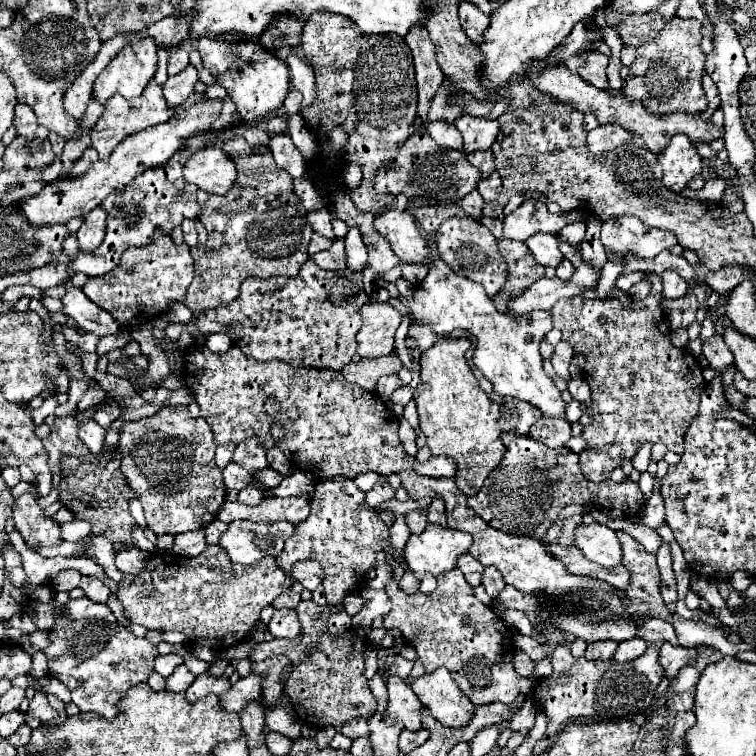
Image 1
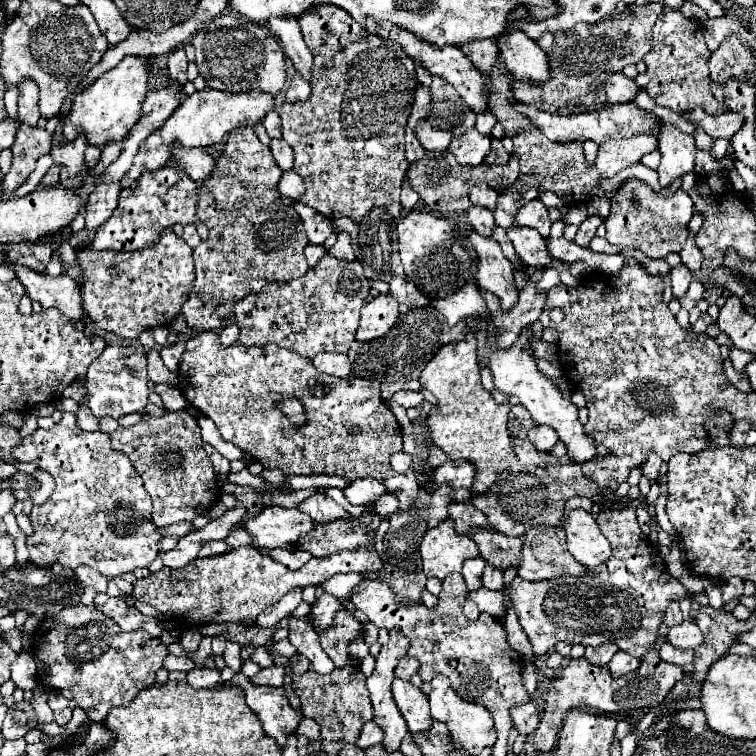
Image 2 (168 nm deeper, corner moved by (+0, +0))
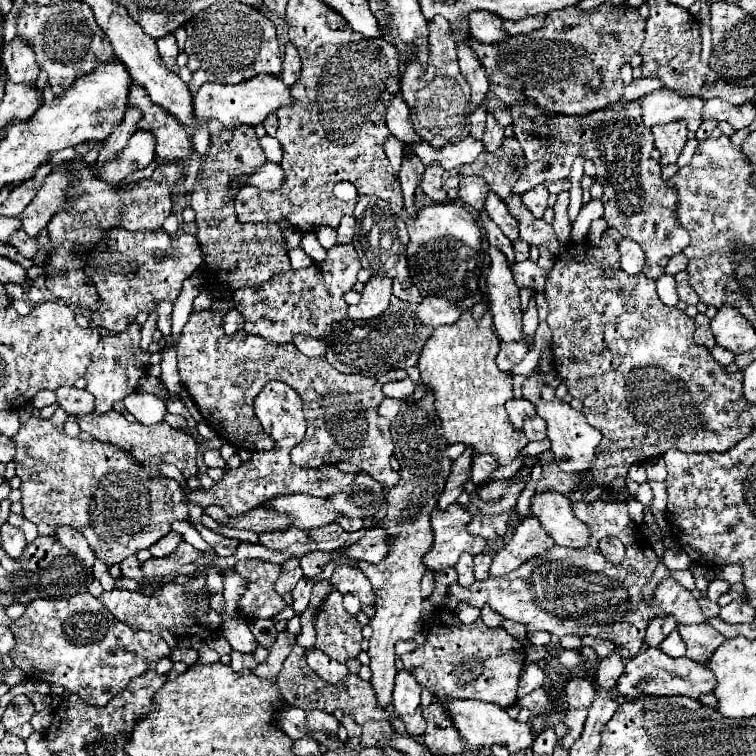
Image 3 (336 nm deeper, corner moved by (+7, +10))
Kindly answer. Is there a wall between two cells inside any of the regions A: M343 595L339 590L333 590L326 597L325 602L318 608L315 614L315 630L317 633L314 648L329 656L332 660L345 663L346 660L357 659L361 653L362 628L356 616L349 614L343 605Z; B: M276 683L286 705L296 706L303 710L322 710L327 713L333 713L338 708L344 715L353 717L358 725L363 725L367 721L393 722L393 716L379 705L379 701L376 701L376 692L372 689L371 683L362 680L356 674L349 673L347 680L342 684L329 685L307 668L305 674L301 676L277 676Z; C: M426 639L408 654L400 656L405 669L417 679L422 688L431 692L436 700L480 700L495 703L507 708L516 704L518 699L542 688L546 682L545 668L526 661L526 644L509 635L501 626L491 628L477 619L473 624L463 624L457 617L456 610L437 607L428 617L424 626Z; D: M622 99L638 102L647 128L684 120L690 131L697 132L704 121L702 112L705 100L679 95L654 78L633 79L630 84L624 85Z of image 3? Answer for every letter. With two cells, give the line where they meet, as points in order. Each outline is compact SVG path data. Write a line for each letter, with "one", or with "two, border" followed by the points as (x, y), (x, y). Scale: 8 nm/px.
A: one
B: one
C: two, border (526, 661), (519, 674), (515, 691), (518, 698)
D: two, border (665, 88), (652, 91), (640, 97), (637, 101)

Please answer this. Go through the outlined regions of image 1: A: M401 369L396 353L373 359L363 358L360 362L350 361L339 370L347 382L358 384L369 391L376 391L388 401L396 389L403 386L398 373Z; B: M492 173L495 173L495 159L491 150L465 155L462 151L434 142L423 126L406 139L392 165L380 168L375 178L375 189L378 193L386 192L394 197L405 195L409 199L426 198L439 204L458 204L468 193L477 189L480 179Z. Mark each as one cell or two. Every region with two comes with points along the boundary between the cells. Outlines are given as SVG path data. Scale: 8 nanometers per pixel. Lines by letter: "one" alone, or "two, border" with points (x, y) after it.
A: two, border (397, 373), (383, 375), (374, 385), (374, 389)
B: two, border (466, 155), (465, 157), (483, 176)

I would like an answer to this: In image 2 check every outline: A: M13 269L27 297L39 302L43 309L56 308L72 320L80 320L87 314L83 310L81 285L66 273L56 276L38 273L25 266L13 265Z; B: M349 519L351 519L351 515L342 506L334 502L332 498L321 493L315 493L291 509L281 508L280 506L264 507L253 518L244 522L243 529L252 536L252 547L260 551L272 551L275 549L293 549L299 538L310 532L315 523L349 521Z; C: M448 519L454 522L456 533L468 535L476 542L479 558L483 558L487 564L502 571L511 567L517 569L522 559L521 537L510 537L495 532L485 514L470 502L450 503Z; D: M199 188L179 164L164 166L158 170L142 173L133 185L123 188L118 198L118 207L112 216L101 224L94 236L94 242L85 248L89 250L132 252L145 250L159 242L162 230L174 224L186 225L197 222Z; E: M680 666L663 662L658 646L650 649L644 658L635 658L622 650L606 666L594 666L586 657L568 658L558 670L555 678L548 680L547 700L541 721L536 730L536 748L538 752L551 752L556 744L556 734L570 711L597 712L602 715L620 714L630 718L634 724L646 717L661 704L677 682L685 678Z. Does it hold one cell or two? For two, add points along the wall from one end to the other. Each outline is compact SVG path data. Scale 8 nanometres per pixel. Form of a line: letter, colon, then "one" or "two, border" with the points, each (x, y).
A: one
B: two, border (295, 507), (306, 513), (315, 522)
C: two, border (491, 528), (473, 527), (467, 534)
D: one
E: two, border (641, 659), (635, 669), (621, 676), (613, 675), (608, 670), (607, 665)

